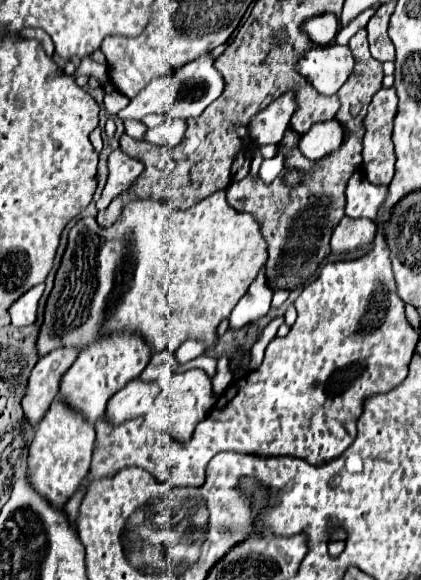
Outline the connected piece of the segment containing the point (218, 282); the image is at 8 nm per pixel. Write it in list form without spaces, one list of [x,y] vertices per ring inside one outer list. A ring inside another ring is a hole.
[[[215,192],[191,206],[191,210],[173,210],[161,200],[135,200],[123,208],[119,220],[109,228],[101,228],[95,218],[83,218],[69,232],[55,286],[45,304],[45,320],[37,338],[37,352],[39,356],[45,356],[61,346],[83,350],[113,332],[137,334],[153,348],[153,352],[165,348],[175,350],[187,338],[203,340],[207,348],[215,348],[219,340],[219,322],[229,318],[231,310],[247,292],[265,262],[267,244],[259,224],[251,214],[231,208],[225,200],[225,192]]]

